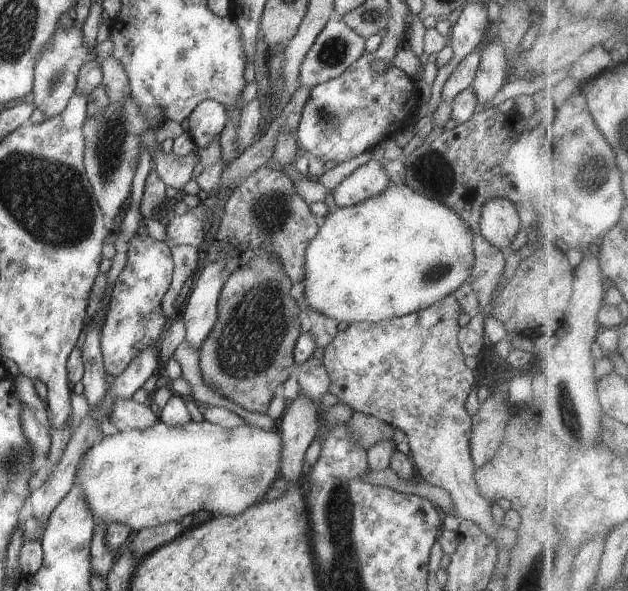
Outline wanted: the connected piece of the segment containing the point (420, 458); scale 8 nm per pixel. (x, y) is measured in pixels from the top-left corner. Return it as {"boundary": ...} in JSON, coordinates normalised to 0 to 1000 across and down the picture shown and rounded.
{"boundary":[[[713,499],[662,530],[632,538],[618,538],[604,545],[573,545],[557,548],[540,560],[518,587],[511,613],[521,624],[525,651],[524,663],[538,672],[543,684],[557,687],[564,697],[581,704],[596,704],[643,731],[646,750],[653,755],[654,778],[664,810],[686,817],[713,831],[721,844],[721,871],[761,887],[793,922],[812,932],[823,917],[822,888],[809,883],[790,895],[783,876],[783,853],[760,826],[755,800],[756,783],[748,763],[752,704],[745,701],[739,682],[755,655],[755,631],[739,613],[740,601],[731,585],[729,536],[734,519],[729,508]]]}

